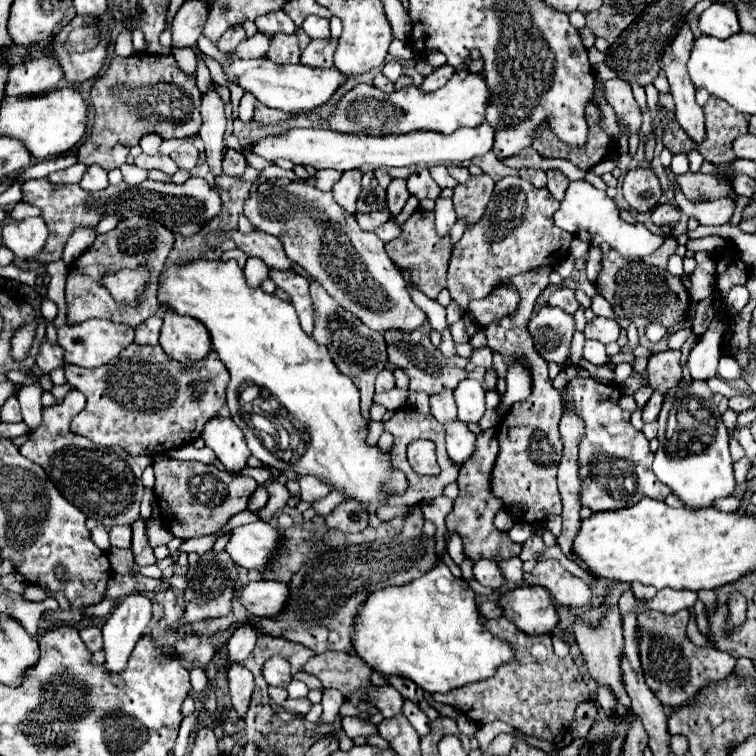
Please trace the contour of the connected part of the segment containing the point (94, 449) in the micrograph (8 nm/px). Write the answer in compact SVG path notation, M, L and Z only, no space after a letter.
M68 391L66 399L54 407L42 411L42 423L36 431L28 433L26 443L20 447L20 453L42 465L56 489L76 505L86 517L96 519L106 529L114 525L124 525L140 517L140 501L144 485L140 481L142 471L152 465L150 457L134 457L120 447L100 447L94 441L74 435L70 431L70 421L82 411L86 397L80 391Z

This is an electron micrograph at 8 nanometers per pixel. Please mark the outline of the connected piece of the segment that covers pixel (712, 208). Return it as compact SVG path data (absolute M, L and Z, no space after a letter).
M665 169L665 172L676 187L674 201L682 209L682 213L686 213L688 217L696 217L700 221L700 225L726 225L726 223L730 223L732 213L734 213L734 201L730 197L716 199L716 201L706 201L706 203L688 201L684 197L684 193L680 193L680 187L675 181L675 175L672 171Z

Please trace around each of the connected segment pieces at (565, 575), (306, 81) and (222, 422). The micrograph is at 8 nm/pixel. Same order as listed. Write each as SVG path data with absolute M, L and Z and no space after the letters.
M542 559L530 573L524 573L528 585L540 585L550 591L562 607L584 607L590 603L590 587L568 573L556 559Z
M236 51L228 53L230 65L224 69L224 75L230 83L240 85L244 91L250 91L260 103L272 109L280 109L284 113L302 113L312 111L322 105L326 105L336 89L348 79L344 73L340 73L336 67L330 69L316 69L308 65L276 65L266 57L260 59L240 59Z
M230 417L210 419L202 431L202 439L232 475L240 473L252 455L244 441L244 435Z

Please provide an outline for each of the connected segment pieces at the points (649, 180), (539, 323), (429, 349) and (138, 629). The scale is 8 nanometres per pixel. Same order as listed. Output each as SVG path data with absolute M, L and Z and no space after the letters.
M640 167L630 169L626 173L622 181L622 193L624 199L630 203L630 207L638 213L652 211L662 197L658 177L650 169L640 169Z
M544 305L528 323L536 351L558 365L566 363L570 357L570 343L574 335L574 317L562 309Z
M426 323L424 327L412 331L412 333L402 333L402 331L386 331L386 343L388 343L388 361L398 365L400 369L404 369L410 375L410 391L424 391L426 395L432 393L442 393L442 389L456 389L456 385L460 381L464 381L468 377L466 369L456 369L456 367L446 367L444 355L430 345L428 339L428 329L430 323Z
M128 595L104 623L104 669L122 673L136 641L146 633L152 619L152 603L144 595Z

